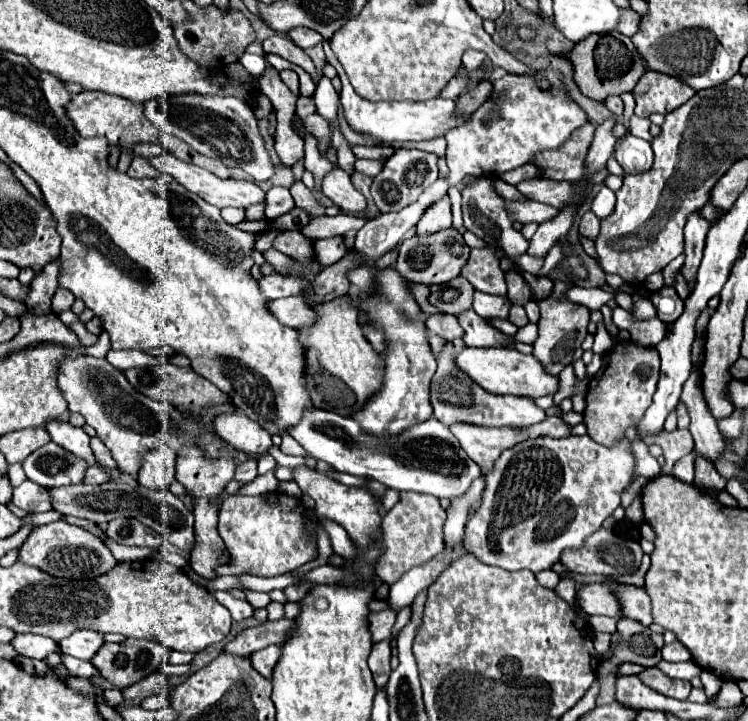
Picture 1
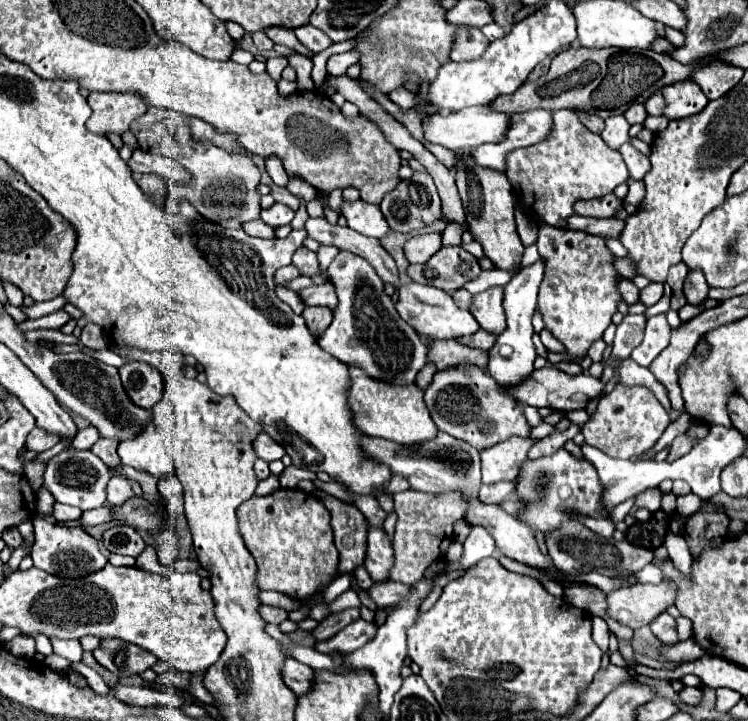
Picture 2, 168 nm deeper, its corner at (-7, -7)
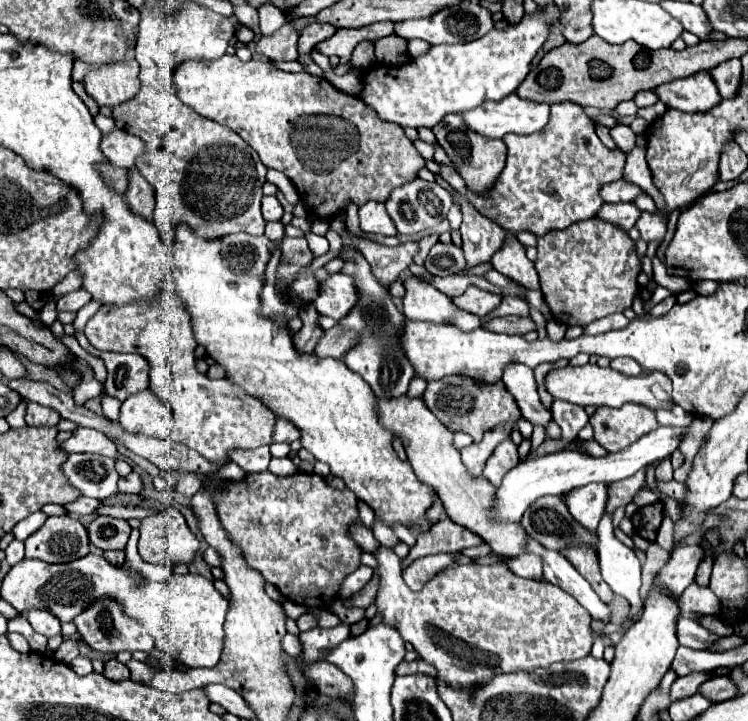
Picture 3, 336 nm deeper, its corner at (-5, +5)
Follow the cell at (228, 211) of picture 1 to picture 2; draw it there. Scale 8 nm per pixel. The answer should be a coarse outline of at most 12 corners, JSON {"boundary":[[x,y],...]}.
{"boundary":[[261,218],[241,226],[249,236],[275,238],[271,226]]}

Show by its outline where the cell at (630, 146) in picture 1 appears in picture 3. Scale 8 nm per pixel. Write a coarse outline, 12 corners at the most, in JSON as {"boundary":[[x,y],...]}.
{"boundary":[[627,124],[613,126],[611,138],[623,152],[635,146],[637,134]]}

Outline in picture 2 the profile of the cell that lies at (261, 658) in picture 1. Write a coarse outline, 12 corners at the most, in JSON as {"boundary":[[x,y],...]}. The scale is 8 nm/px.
{"boundary":[[287,656],[281,680],[295,694],[311,688],[311,668]]}

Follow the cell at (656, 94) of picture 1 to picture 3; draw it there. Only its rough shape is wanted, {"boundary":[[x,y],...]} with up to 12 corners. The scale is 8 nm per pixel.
{"boundary":[[709,72],[655,88],[667,108],[705,112],[723,98]]}

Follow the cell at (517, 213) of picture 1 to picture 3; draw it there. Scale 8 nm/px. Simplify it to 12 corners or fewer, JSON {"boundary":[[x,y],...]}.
{"boundary":[[605,204],[599,218],[631,230],[641,216],[633,204]]}

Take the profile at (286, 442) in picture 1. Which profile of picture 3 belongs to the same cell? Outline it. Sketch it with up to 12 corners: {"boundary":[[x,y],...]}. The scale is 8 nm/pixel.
{"boundary":[[375,518],[373,534],[381,546],[393,548],[399,538]]}

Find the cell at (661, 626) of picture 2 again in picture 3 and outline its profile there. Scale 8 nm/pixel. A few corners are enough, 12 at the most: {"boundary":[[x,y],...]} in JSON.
{"boundary":[[691,618],[677,624],[679,644],[707,650],[719,640]]}

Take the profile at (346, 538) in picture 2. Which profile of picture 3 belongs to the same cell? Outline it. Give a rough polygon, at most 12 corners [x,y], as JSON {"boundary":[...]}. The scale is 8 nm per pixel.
{"boundary":[[361,522],[351,528],[363,552],[375,554],[379,544]]}

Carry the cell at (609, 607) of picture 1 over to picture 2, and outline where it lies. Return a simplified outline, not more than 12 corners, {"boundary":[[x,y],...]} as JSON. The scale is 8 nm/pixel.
{"boundary":[[635,584],[605,598],[607,614],[633,630],[675,600],[675,584]]}

